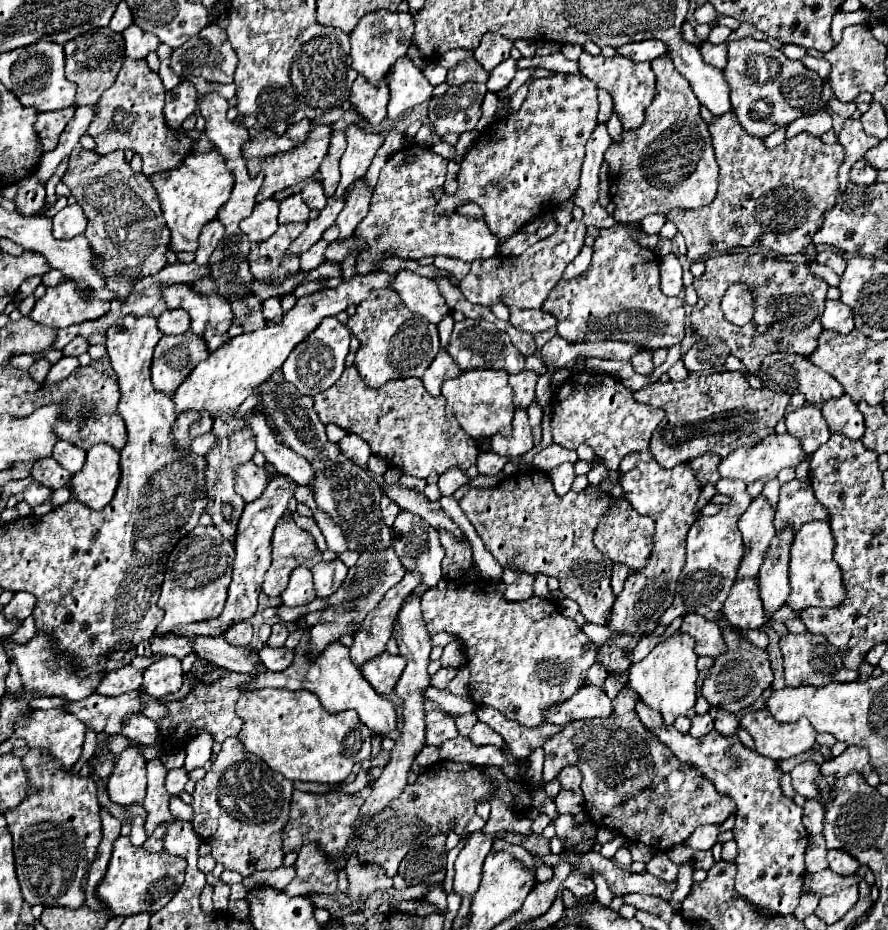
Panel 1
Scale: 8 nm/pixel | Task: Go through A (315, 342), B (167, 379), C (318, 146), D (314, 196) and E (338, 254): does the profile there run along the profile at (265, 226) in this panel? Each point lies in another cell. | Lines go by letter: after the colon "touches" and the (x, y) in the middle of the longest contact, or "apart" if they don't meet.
A: apart
B: apart
C: touches (265, 199)
D: apart
E: apart

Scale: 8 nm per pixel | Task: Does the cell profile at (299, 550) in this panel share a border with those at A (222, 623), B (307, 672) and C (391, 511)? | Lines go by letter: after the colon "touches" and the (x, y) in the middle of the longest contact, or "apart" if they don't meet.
A: touches (271, 552)
B: apart
C: apart

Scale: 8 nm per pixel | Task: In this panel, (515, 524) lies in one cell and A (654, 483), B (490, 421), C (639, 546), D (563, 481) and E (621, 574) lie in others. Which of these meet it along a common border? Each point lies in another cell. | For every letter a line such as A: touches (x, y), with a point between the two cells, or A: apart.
A: touches (610, 610)
B: apart
C: touches (594, 532)
D: touches (554, 488)
E: touches (610, 581)

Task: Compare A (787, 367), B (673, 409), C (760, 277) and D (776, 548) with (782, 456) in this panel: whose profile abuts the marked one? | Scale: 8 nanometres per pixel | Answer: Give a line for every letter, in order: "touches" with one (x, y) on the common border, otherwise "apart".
A: apart
B: touches (747, 446)
C: apart
D: apart

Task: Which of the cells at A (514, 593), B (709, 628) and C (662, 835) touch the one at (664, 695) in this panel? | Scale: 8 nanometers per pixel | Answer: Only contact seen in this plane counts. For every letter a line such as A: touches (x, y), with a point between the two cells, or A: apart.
A: apart
B: touches (693, 640)
C: touches (634, 690)

